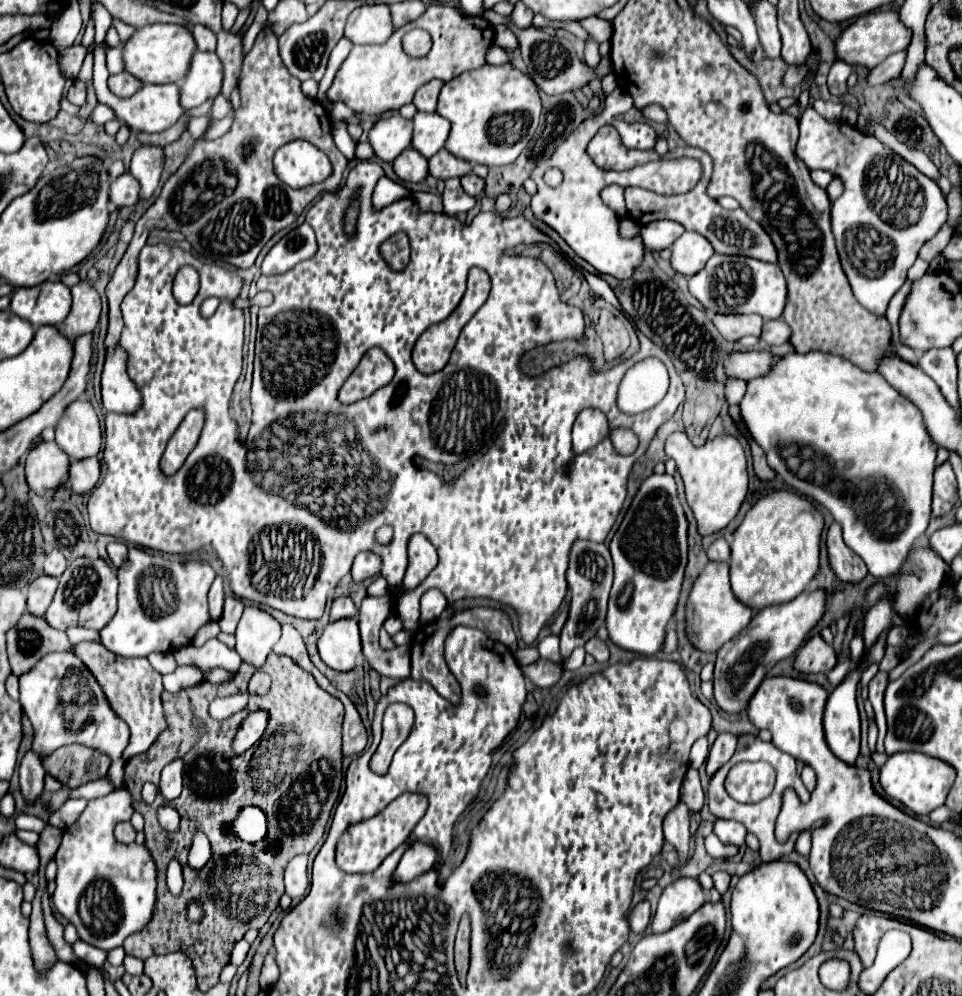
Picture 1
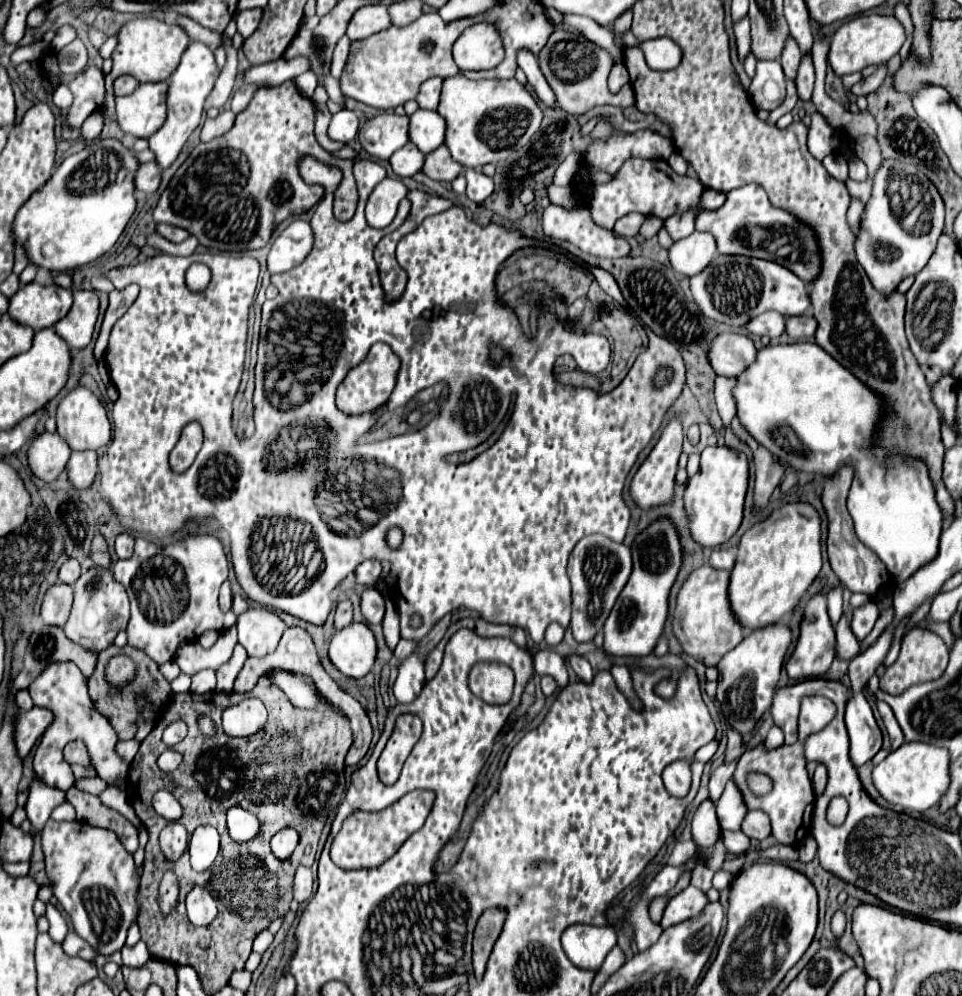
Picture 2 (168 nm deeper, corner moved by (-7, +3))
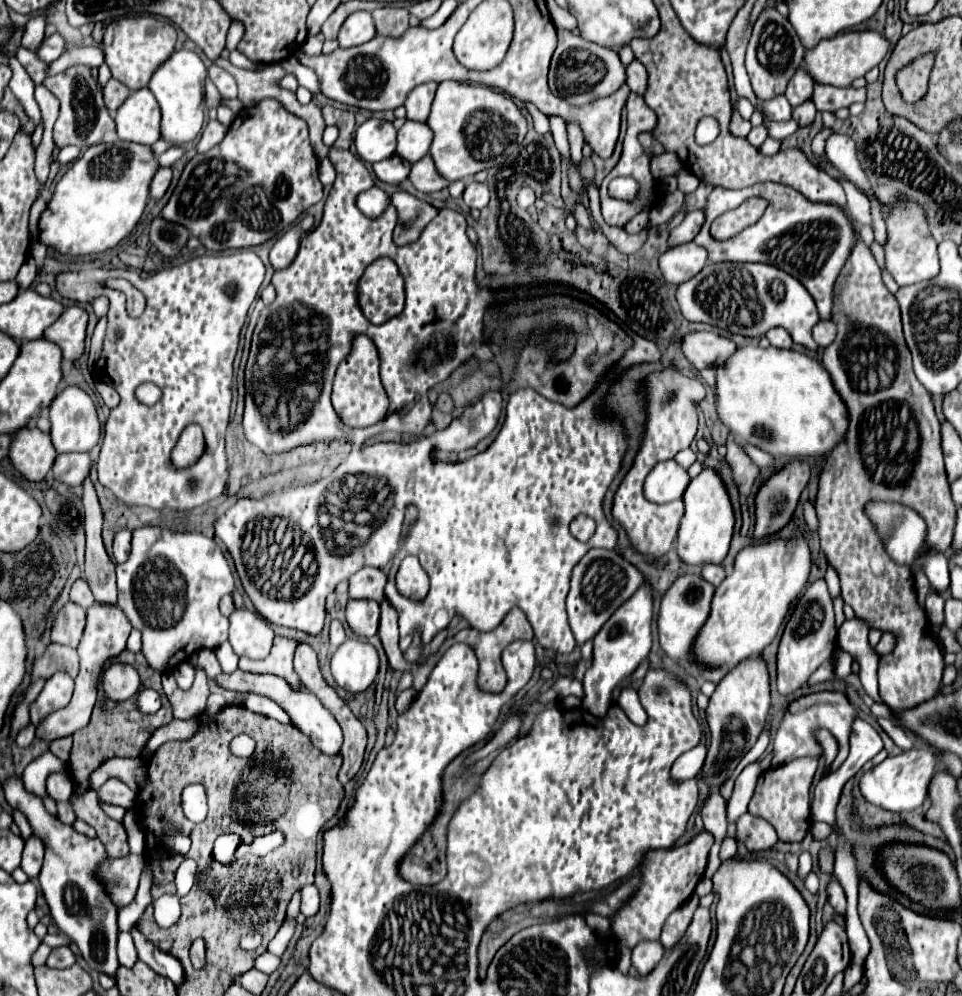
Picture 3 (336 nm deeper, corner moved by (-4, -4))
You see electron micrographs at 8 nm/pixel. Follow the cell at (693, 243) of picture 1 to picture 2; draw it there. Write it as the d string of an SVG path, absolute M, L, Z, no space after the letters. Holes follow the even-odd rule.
M695 231L689 237L679 239L671 245L669 261L677 273L693 277L711 263L715 253L715 239L709 233Z

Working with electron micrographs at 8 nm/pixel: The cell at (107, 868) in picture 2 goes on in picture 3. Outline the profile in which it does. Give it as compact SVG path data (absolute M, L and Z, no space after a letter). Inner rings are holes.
M10 778L4 784L4 792L8 804L12 808L20 808L26 814L32 830L38 832L38 836L46 846L44 864L38 878L56 926L72 942L76 942L82 958L88 962L90 968L114 976L118 968L118 956L116 956L118 906L110 900L110 896L106 894L106 886L98 876L100 866L110 858L104 844L98 838L78 834L72 826L52 818L44 810L42 800L24 790L20 778Z

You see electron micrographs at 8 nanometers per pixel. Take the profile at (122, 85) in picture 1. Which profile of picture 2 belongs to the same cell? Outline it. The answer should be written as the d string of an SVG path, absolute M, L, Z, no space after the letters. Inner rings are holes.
M121 75L121 77L117 77L115 83L113 83L115 95L131 95L137 87L139 87L137 79L135 79L135 77L129 77L129 75Z

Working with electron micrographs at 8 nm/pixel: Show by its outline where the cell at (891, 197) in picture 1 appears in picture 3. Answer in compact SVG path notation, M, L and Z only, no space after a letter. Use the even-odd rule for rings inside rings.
M912 198L902 200L902 204L892 202L892 204L888 204L888 208L890 208L890 216L886 220L888 242L884 244L886 270L898 282L898 286L908 286L908 284L916 284L916 282L934 278L938 274L938 270L940 270L938 252L936 252L936 240L926 232L912 234L912 230L930 230L924 208Z

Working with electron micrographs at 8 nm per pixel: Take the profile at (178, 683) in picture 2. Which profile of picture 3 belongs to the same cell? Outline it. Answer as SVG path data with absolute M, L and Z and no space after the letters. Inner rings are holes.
M188 662L180 664L178 668L174 668L174 678L176 678L178 688L188 690L192 686L192 680L194 680L194 666L190 666Z

